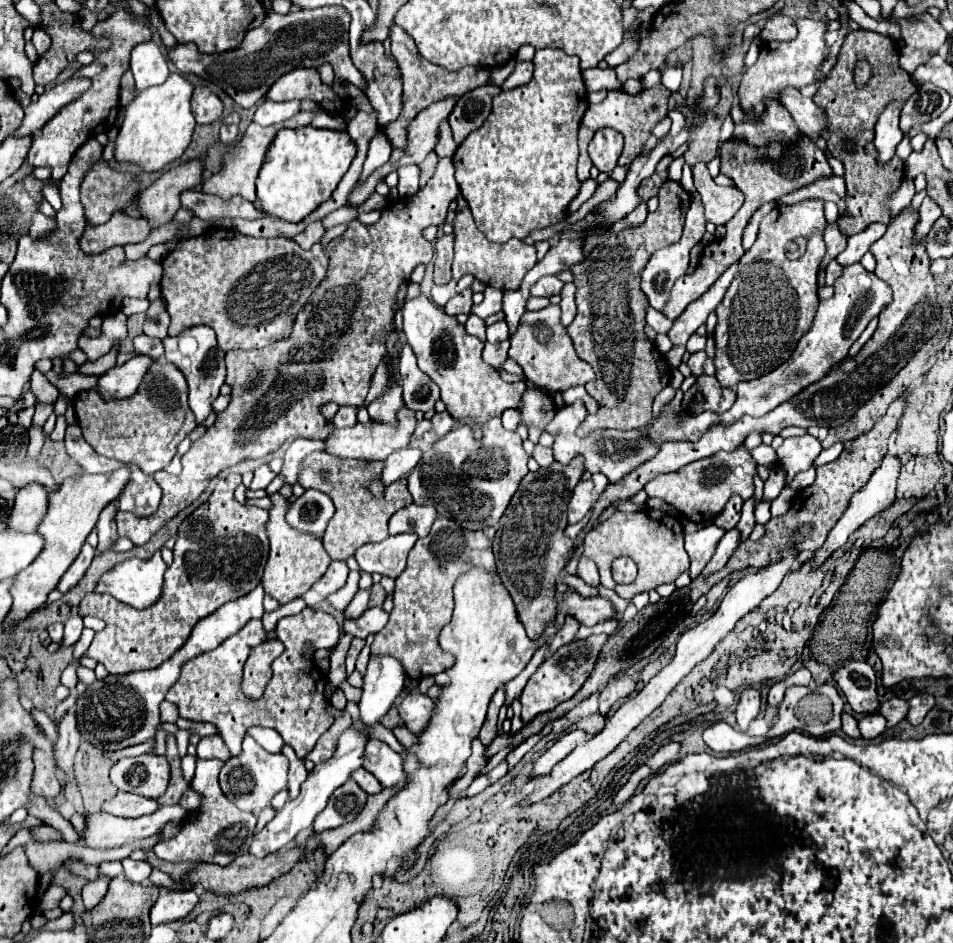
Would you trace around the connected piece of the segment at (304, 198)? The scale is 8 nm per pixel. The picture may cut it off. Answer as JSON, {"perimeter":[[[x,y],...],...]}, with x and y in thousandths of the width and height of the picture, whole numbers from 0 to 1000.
{"perimeter":[[[317,134],[311,138],[296,136],[288,146],[288,153],[279,163],[275,182],[269,191],[269,223],[273,223],[277,229],[288,229],[298,235],[317,235],[338,214],[346,212],[371,165],[374,155],[363,140],[336,138],[329,134]]]}

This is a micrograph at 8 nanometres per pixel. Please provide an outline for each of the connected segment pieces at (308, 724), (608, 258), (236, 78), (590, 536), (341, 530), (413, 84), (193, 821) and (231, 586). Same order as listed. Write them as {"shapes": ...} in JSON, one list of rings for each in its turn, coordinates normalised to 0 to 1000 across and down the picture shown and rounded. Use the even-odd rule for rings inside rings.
{"shapes":[[[[322,644],[311,653],[300,653],[292,660],[292,679],[300,689],[292,696],[292,710],[288,713],[281,732],[273,742],[262,742],[252,734],[252,713],[262,691],[279,679],[275,657],[264,657],[243,677],[237,677],[227,689],[206,696],[195,702],[189,721],[178,730],[174,742],[187,749],[189,761],[206,766],[222,766],[229,770],[229,778],[235,783],[243,802],[254,797],[254,785],[262,770],[288,772],[300,789],[311,795],[313,804],[319,804],[334,787],[334,783],[350,768],[350,761],[342,757],[342,715],[336,713],[328,701],[317,698],[321,679],[327,679],[332,687],[346,687],[356,680],[357,668],[352,655],[337,647]]],[[[700,191],[689,209],[690,223],[680,227],[669,246],[642,250],[632,263],[623,263],[619,274],[600,284],[607,305],[607,333],[596,346],[596,352],[602,361],[604,375],[623,390],[625,403],[617,405],[615,414],[630,428],[627,437],[611,448],[607,462],[617,462],[636,454],[676,454],[684,445],[686,422],[701,409],[705,399],[705,390],[697,375],[693,378],[686,363],[676,354],[678,314],[672,310],[672,291],[684,267],[709,257],[716,248],[716,229],[718,221],[723,221],[724,207],[712,193]]],[[[342,6],[342,8],[332,8],[332,11],[313,11],[313,13],[304,13],[300,17],[283,13],[279,17],[279,21],[275,23],[275,28],[271,28],[271,30],[267,30],[258,36],[258,40],[254,42],[254,47],[250,51],[243,51],[239,55],[231,55],[231,57],[214,57],[204,47],[189,47],[189,49],[176,53],[176,62],[185,68],[185,72],[189,76],[208,78],[214,85],[231,91],[254,115],[264,115],[271,106],[275,106],[279,102],[279,98],[283,95],[283,91],[294,81],[298,81],[300,76],[306,76],[311,72],[336,72],[338,68],[348,68],[353,83],[363,85],[363,87],[376,91],[378,95],[384,95],[384,83],[380,81],[380,76],[371,70],[371,66],[367,62],[365,28],[367,28],[367,15],[359,6]]],[[[672,541],[672,543],[644,543],[634,556],[621,560],[613,571],[613,590],[621,592],[630,604],[630,619],[642,624],[648,632],[661,636],[669,628],[680,628],[690,619],[705,618],[707,611],[720,607],[724,601],[723,590],[718,583],[716,558],[714,554],[693,541]],[[648,590],[659,590],[669,598],[669,613],[663,619],[648,619],[640,609],[640,598]]],[[[329,479],[325,481],[319,492],[313,511],[319,517],[332,517],[336,522],[342,522],[353,537],[350,547],[346,549],[342,564],[340,564],[340,581],[346,585],[348,594],[363,594],[371,590],[371,585],[386,577],[386,575],[399,575],[407,568],[407,551],[409,547],[420,541],[422,537],[432,532],[432,526],[426,517],[426,507],[420,507],[420,513],[409,513],[403,520],[403,526],[395,528],[386,522],[386,511],[392,505],[399,505],[403,490],[386,490],[386,488],[357,488],[344,479]]],[[[416,25],[411,28],[409,32],[409,42],[411,42],[411,57],[418,66],[418,72],[420,72],[420,78],[422,78],[422,87],[424,87],[424,115],[422,115],[422,123],[418,125],[418,129],[409,131],[409,136],[403,136],[409,153],[413,157],[426,157],[428,155],[428,144],[426,144],[426,138],[428,138],[428,131],[434,127],[434,123],[445,117],[447,112],[451,112],[455,106],[464,106],[468,102],[485,102],[502,91],[508,91],[508,89],[516,89],[516,83],[514,83],[514,74],[508,72],[508,70],[489,70],[481,76],[472,76],[468,72],[462,72],[449,64],[445,64],[441,59],[441,55],[437,53],[437,47],[430,42],[430,38],[426,38],[426,34],[422,34],[422,30],[418,30]]],[[[208,806],[206,808],[206,821],[199,829],[199,834],[214,842],[214,850],[208,859],[199,861],[195,872],[189,878],[189,884],[180,891],[166,893],[162,897],[162,903],[170,912],[178,914],[220,914],[220,916],[231,916],[237,918],[246,914],[250,908],[260,906],[262,895],[267,891],[267,876],[269,876],[269,865],[264,861],[250,859],[231,838],[229,834],[229,819],[233,814],[233,806]]],[[[239,503],[227,513],[220,528],[191,551],[183,579],[183,596],[174,607],[172,630],[166,641],[143,647],[128,643],[115,630],[92,628],[88,632],[84,653],[101,653],[111,660],[111,666],[101,670],[88,698],[99,698],[109,704],[115,715],[164,708],[164,704],[170,704],[191,687],[208,657],[271,621],[283,581],[279,566],[281,541],[250,534],[246,520],[252,511],[252,503]],[[128,649],[132,649],[132,657],[128,657]]]]}

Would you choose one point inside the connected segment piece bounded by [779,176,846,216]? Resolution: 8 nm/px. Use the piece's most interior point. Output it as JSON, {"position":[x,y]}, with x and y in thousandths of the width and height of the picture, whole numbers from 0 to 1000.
{"position":[874,199]}

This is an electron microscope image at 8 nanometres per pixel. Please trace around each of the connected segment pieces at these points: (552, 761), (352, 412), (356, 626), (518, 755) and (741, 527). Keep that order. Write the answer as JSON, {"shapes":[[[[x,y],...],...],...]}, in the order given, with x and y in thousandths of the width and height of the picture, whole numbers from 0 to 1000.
{"shapes":[[[[602,774],[602,776],[598,776],[598,778],[594,778],[594,780],[590,780],[581,791],[577,791],[565,806],[562,806],[562,810],[560,810],[560,823],[567,823],[567,821],[573,821],[573,819],[577,819],[588,806],[592,806],[602,793],[604,793],[604,789],[611,785],[617,785],[619,783],[619,778],[617,776],[613,776],[613,774]]],[[[359,431],[357,435],[355,435],[355,439],[350,441],[350,450],[353,450],[353,454],[363,454],[363,452],[371,452],[376,445],[374,445],[374,437],[376,437],[376,433],[371,433],[371,431]]],[[[386,645],[376,657],[363,657],[361,668],[373,677],[383,678],[388,672],[396,672],[405,664],[407,649],[401,645]]],[[[575,768],[575,770],[573,770],[569,776],[565,776],[562,780],[556,780],[556,785],[554,785],[554,787],[548,787],[544,793],[539,793],[539,795],[531,802],[533,817],[537,817],[537,814],[548,806],[548,802],[550,802],[554,795],[558,795],[558,793],[560,793],[560,791],[562,791],[562,789],[565,789],[565,787],[567,787],[575,776],[577,776],[577,774],[579,774],[579,768]]],[[[783,530],[781,537],[779,537],[779,549],[776,549],[776,554],[772,556],[772,562],[776,564],[776,573],[779,573],[779,575],[785,573],[785,568],[787,568],[791,556],[793,556],[793,551],[791,551],[791,532],[789,532],[789,530]]]]}

